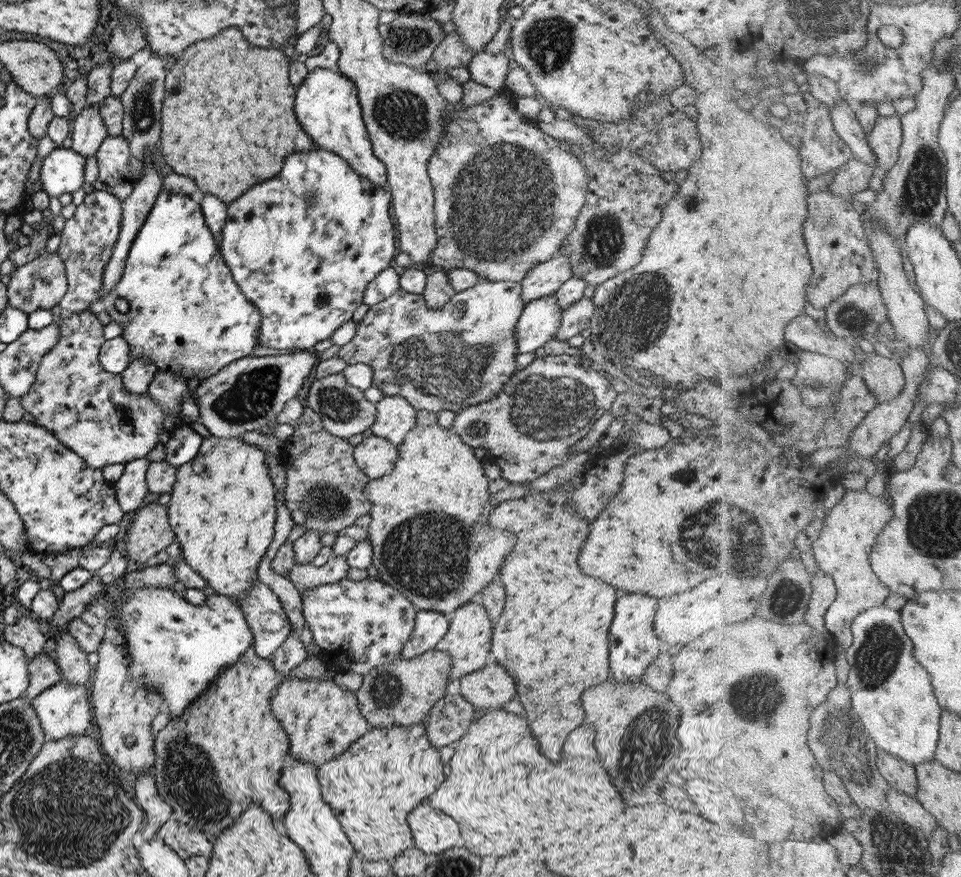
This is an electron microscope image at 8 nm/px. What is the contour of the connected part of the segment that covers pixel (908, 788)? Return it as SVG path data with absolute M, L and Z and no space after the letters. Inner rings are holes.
M877 749L876 764L891 788L917 796L918 773L915 766L883 749Z

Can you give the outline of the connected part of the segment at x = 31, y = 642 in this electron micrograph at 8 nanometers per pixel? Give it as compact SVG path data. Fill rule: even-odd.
M19 612L16 621L3 627L3 640L23 650L26 660L43 652L46 637L39 630L39 622Z

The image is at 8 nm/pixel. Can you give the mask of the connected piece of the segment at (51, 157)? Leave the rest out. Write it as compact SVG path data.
M67 145L55 147L47 157L36 163L34 180L41 182L41 191L46 192L48 197L71 193L81 188L84 164L84 156L73 152Z

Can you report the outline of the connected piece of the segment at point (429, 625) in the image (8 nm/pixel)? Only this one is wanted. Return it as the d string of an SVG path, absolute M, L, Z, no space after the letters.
M416 611L410 639L401 649L400 658L410 659L435 649L447 629L448 615L437 611Z

